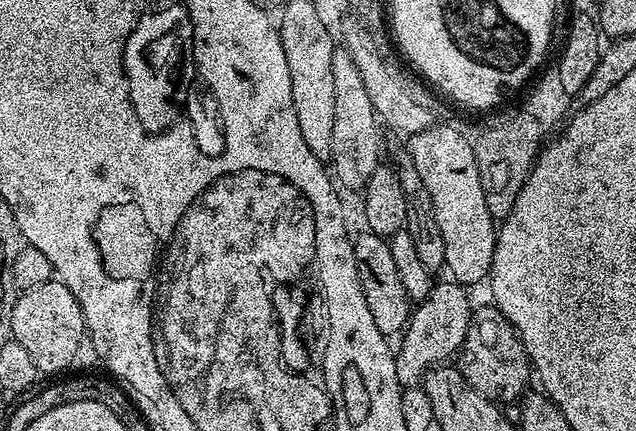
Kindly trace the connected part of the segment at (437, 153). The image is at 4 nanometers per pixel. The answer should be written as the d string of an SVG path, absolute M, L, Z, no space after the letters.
M437 122L433 127L408 137L407 144L407 155L411 162L415 162L415 170L419 170L419 178L423 178L427 194L431 194L431 206L435 206L439 234L443 234L443 254L447 272L450 272L453 275L450 277L462 286L477 284L480 280L482 283L493 265L498 229L495 227L493 215L487 210L487 198L483 198L483 182L479 182L479 166L471 140L468 140L459 129L448 128L447 125Z

